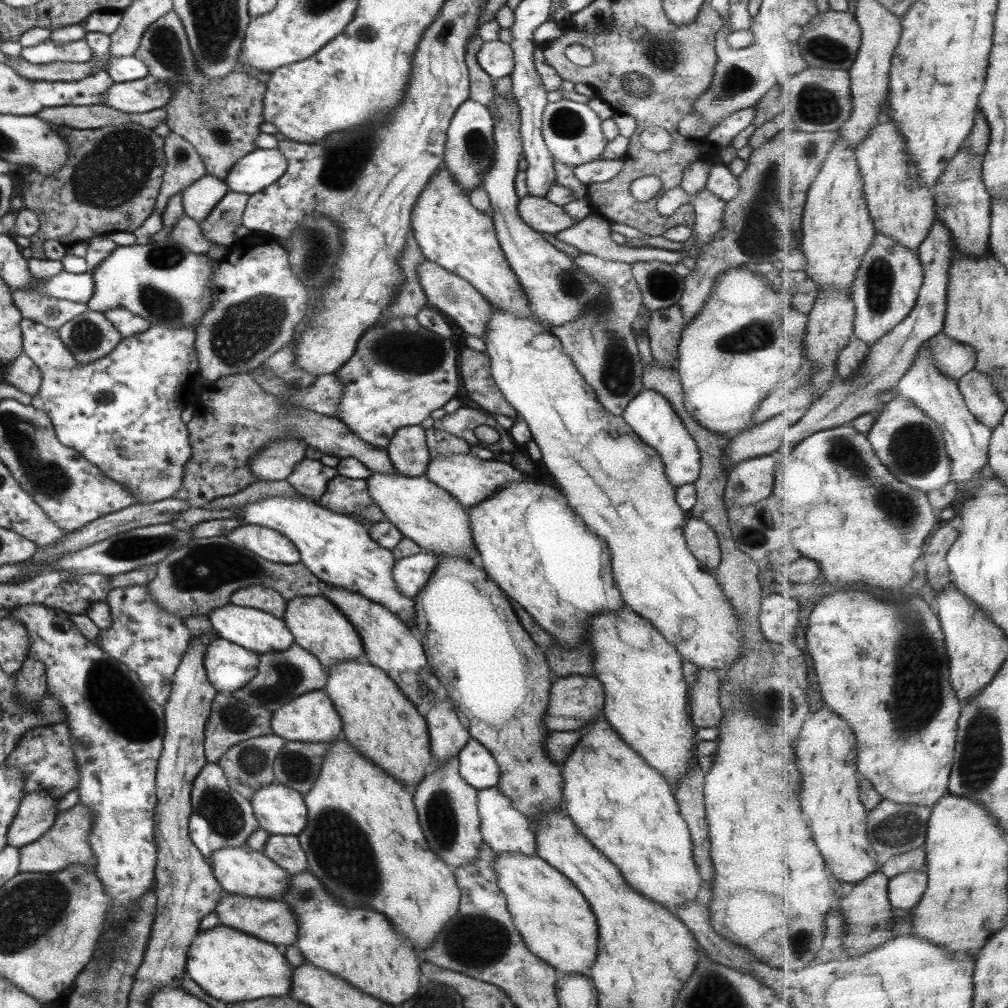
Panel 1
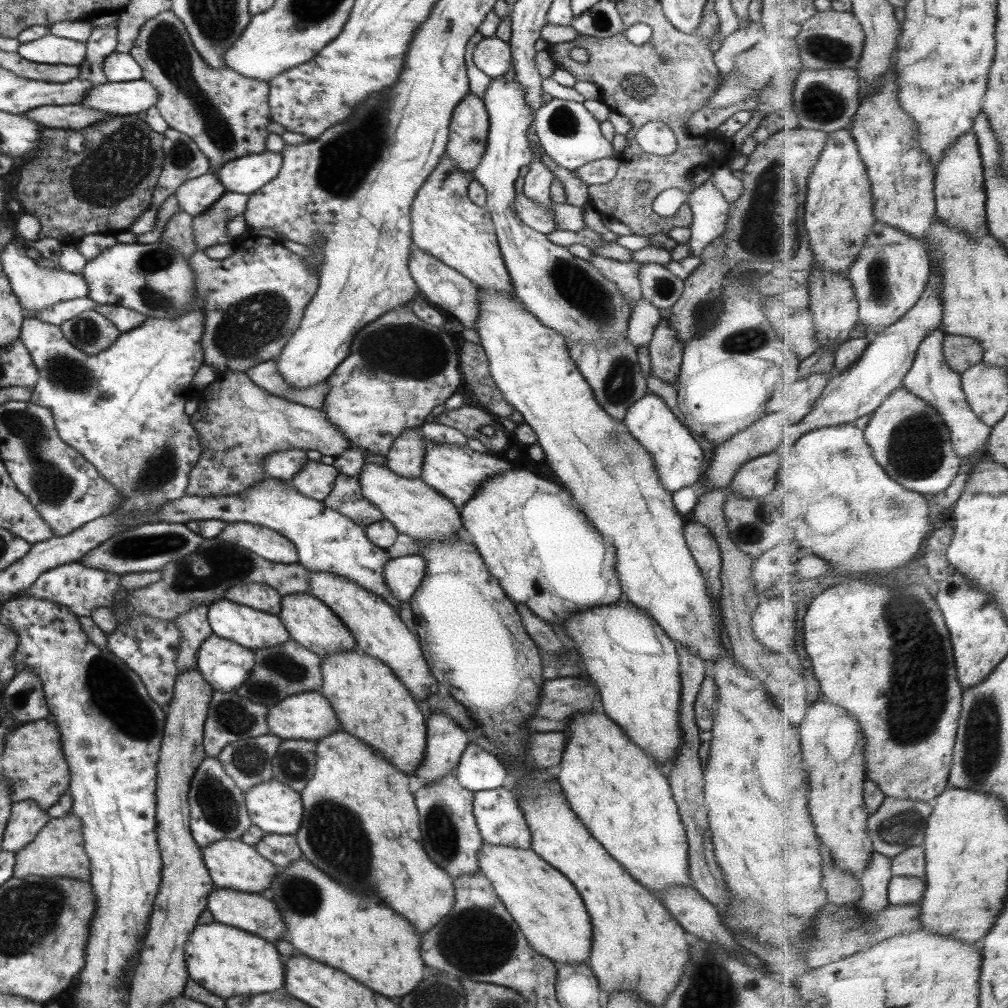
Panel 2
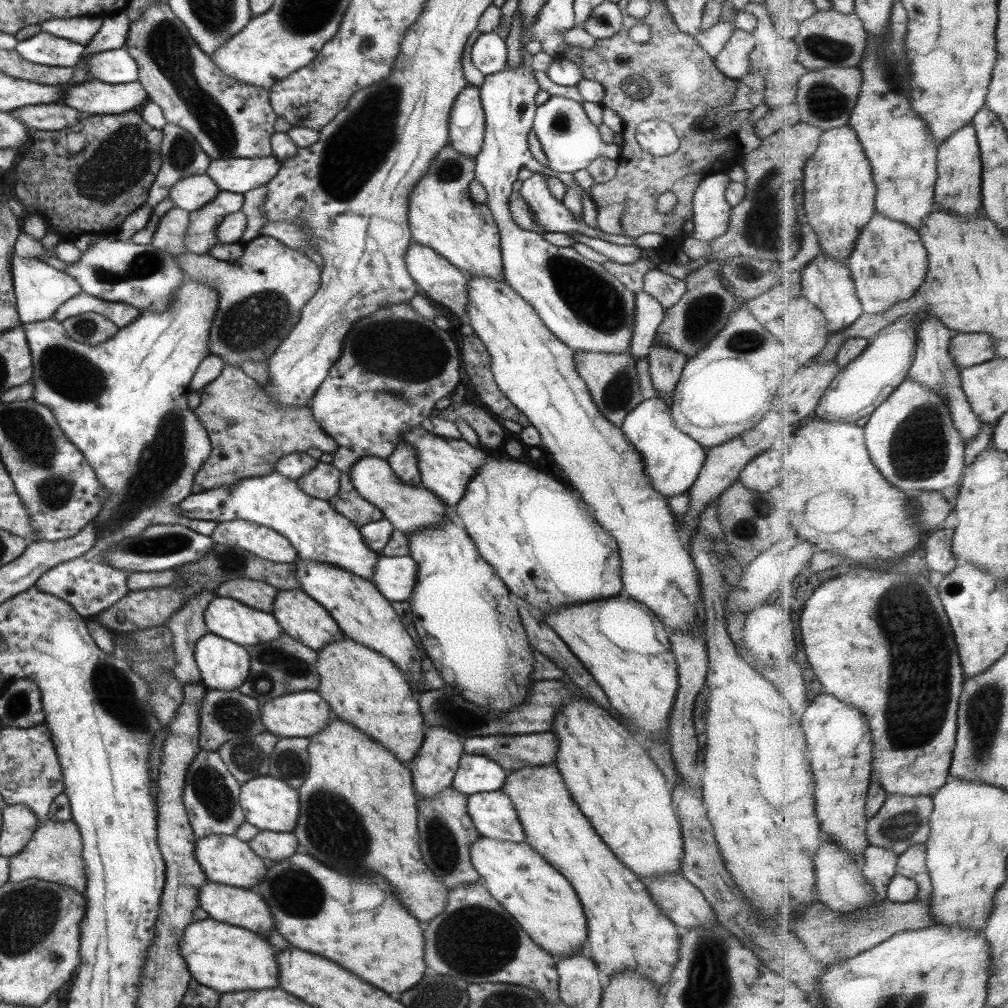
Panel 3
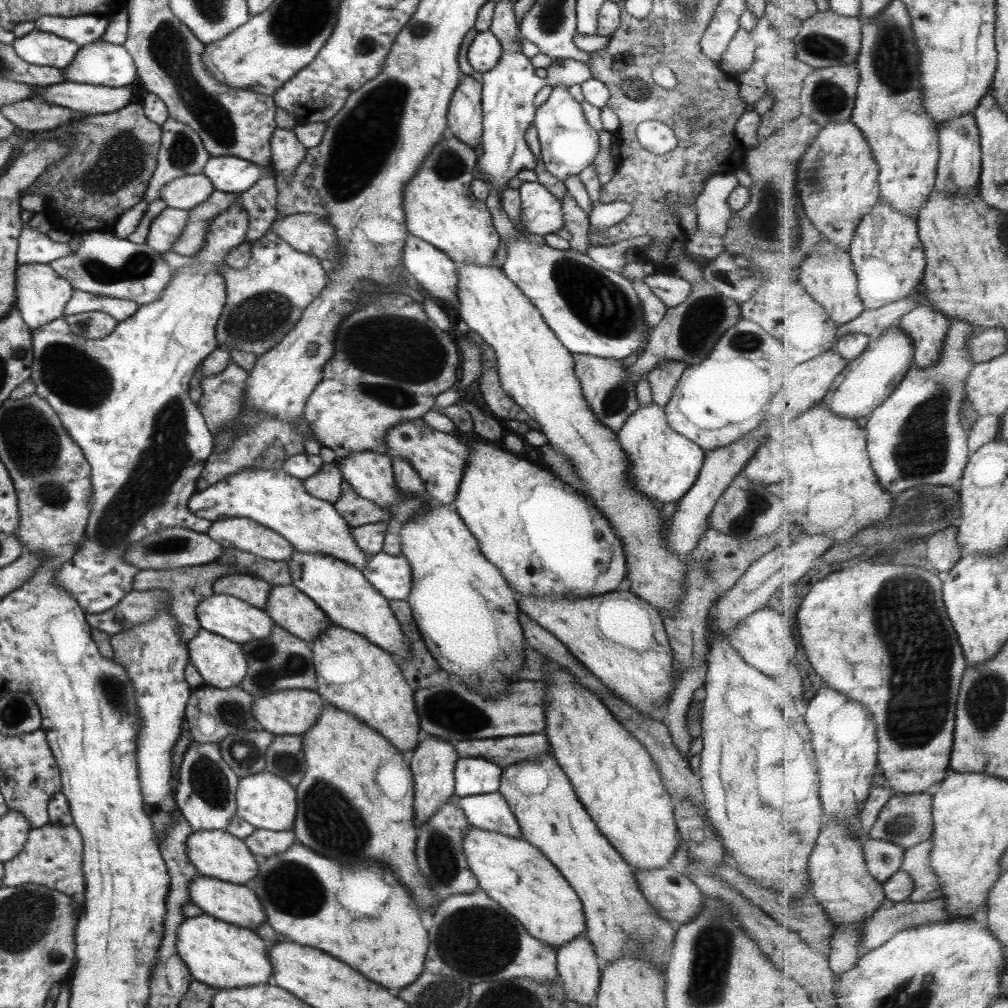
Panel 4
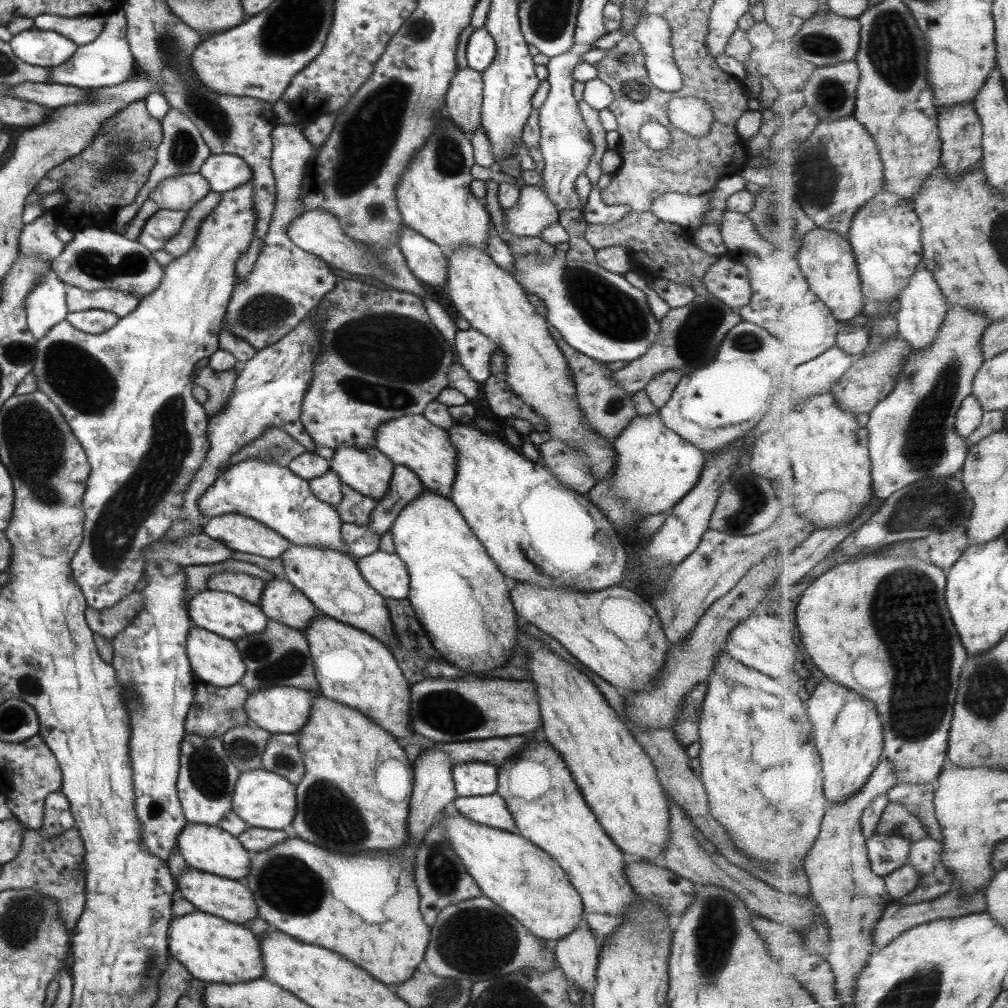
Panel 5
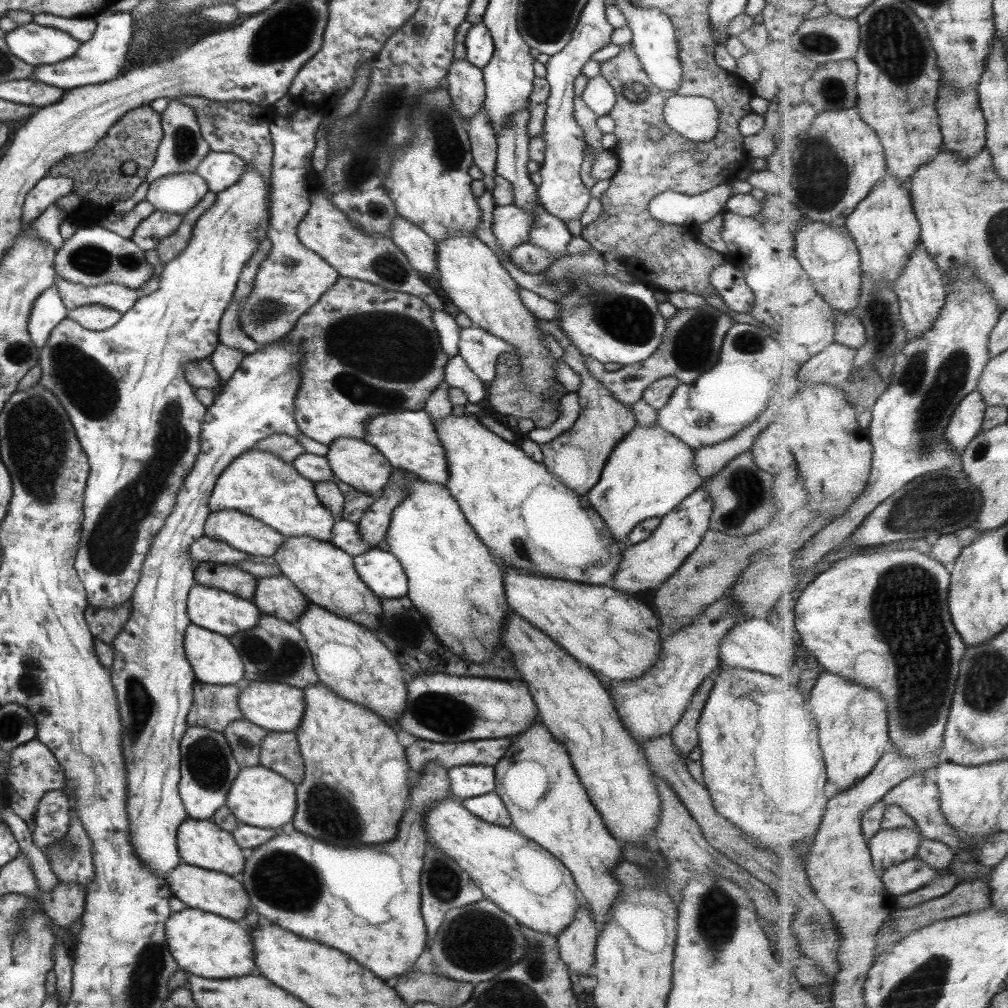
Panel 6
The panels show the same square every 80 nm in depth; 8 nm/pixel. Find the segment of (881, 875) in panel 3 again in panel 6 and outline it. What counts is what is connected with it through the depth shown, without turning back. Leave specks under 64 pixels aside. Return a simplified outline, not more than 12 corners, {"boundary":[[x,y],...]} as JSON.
{"boundary":[[882,828],[868,840],[876,872],[916,858],[916,828]]}

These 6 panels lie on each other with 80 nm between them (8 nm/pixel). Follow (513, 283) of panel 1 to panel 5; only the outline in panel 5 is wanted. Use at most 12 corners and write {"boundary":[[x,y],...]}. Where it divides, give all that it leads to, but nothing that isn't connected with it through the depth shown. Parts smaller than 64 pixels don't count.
{"boundary":[[442,108],[396,184],[402,224],[486,252],[469,137]]}

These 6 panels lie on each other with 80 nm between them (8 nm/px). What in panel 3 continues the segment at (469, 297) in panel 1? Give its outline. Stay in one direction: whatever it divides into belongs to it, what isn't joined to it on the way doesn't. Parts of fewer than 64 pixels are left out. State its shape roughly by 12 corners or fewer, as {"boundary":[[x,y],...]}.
{"boundary":[[412,241],[404,261],[429,302],[465,318],[468,276]]}

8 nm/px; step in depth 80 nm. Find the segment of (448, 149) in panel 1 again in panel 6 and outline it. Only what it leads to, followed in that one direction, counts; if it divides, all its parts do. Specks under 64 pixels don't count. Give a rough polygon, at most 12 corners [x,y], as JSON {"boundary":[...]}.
{"boundary":[[453,60],[445,78],[451,106],[466,122],[482,109],[481,69]]}

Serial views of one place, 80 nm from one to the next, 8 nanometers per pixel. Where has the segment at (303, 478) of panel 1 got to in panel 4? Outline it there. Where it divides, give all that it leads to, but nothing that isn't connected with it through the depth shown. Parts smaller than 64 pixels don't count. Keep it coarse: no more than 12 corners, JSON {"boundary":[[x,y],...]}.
{"boundary":[[323,463],[302,480],[309,496],[331,504],[339,498],[342,474]]}

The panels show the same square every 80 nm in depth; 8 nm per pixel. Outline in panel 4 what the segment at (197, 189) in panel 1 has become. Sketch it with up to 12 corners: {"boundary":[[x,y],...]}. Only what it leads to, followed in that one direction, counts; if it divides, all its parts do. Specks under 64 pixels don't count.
{"boundary":[[185,175],[160,188],[169,208],[188,211],[207,200],[211,182]]}

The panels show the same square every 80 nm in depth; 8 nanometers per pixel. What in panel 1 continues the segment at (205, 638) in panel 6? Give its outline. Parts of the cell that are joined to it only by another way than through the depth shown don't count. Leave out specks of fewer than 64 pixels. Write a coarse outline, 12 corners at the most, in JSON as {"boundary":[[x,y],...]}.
{"boundary":[[215,639],[203,666],[217,693],[243,688],[258,654]]}

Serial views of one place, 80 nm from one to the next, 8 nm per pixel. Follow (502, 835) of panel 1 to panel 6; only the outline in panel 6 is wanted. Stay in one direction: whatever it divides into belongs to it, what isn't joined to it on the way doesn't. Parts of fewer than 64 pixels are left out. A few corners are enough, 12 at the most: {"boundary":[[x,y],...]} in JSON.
{"boundary":[[494,791],[458,803],[489,824],[510,827],[506,806]]}

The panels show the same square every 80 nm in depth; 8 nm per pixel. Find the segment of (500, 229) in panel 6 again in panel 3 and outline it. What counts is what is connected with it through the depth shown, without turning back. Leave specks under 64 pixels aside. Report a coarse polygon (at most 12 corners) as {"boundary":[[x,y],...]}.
{"boundary":[[533,173],[518,192],[545,232],[579,233],[617,245],[637,246],[630,236],[589,227],[550,195]]}

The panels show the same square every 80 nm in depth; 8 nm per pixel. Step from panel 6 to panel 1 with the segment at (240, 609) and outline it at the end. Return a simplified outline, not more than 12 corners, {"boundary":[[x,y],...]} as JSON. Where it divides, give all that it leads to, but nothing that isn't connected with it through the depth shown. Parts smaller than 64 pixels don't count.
{"boundary":[[229,603],[208,619],[219,639],[258,655],[294,644],[279,617]]}

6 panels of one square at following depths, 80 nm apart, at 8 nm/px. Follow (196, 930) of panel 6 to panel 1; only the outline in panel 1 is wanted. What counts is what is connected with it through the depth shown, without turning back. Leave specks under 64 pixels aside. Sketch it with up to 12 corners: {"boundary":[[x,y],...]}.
{"boundary":[[216,924],[191,941],[184,971],[227,1004],[287,996],[282,951]]}

